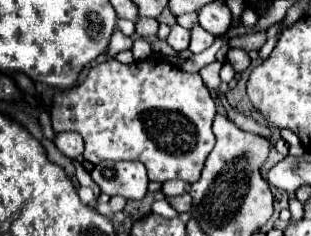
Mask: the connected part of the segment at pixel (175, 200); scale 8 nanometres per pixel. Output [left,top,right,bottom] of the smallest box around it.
[167,192,192,213]

